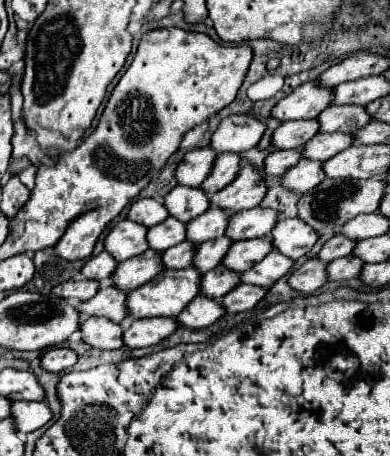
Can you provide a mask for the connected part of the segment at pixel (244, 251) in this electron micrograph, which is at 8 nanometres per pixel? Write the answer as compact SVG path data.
M266 236L254 240L240 240L232 244L230 252L224 258L224 266L230 270L244 272L248 270L248 266L254 266L256 262L260 262L260 258L268 256L272 250L274 250L272 240Z

